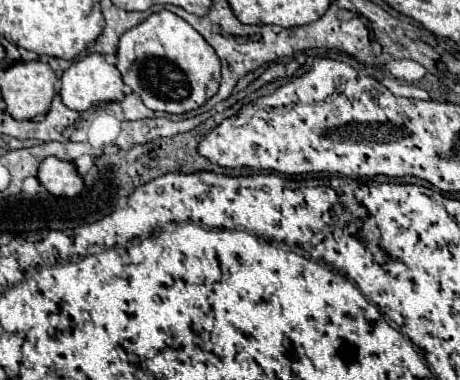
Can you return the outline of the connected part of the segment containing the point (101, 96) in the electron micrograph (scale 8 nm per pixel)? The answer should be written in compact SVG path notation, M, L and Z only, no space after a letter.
M88 54L78 62L72 62L68 70L64 70L62 78L60 78L60 98L64 102L64 106L68 106L70 110L88 110L96 104L102 102L114 102L114 100L122 100L124 96L124 82L120 78L120 72L114 64L106 62L106 58L102 54Z

